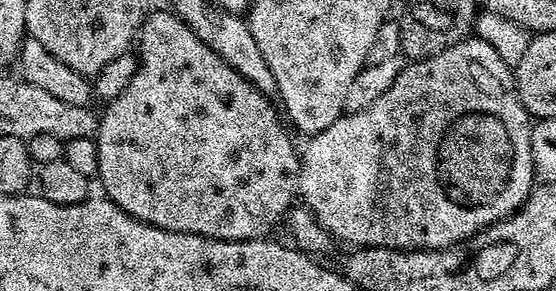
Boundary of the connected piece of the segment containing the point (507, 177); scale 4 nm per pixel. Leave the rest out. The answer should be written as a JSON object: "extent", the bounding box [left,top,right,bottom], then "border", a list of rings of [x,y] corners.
{"extent":[310,40,536,246],"border":[[[483,40],[467,42],[432,60],[405,65],[402,76],[398,76],[398,81],[391,86],[390,92],[386,92],[386,96],[382,96],[382,100],[378,100],[378,104],[370,104],[366,112],[345,114],[342,120],[338,120],[338,124],[334,124],[334,128],[319,135],[310,154],[310,186],[313,186],[311,189],[316,198],[329,213],[336,216],[342,224],[346,224],[357,236],[365,234],[368,238],[381,238],[384,244],[425,246],[431,242],[448,242],[451,238],[471,235],[475,226],[483,227],[499,219],[501,214],[527,196],[536,178],[536,161],[532,151],[533,129],[532,113],[528,111],[526,104],[522,104],[522,96],[518,92],[516,66],[508,62],[506,56],[502,56],[502,52],[494,48],[494,44]]]}

